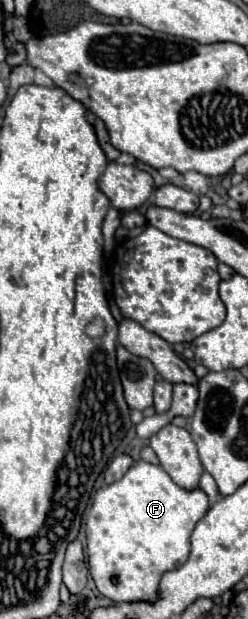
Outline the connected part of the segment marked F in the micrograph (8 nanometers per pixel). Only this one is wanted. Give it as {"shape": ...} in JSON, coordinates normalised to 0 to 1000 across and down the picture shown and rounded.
{"shape":[[[577,742],[544,745],[544,748],[520,754],[520,761],[496,767],[488,777],[464,777],[464,780],[448,780],[448,784],[431,784],[431,787],[407,787],[407,790],[383,796],[375,816],[367,816],[359,832],[351,832],[351,848],[343,848],[343,855],[351,855],[359,926],[367,926],[367,932],[375,932],[383,945],[391,945],[391,952],[399,952],[399,958],[423,961],[423,964],[440,964],[440,968],[464,971],[464,974],[544,974],[544,971],[625,974],[633,964],[641,964],[641,935],[649,935],[649,929],[673,926],[673,922],[714,919],[722,913],[738,913],[738,910],[754,906],[754,900],[762,900],[762,864],[770,864],[778,851],[794,848],[794,842],[835,829],[835,822],[843,822],[843,803],[827,800],[827,793],[810,793],[802,787],[794,787],[794,790],[770,790],[770,793],[722,787],[722,784],[657,761],[649,751],[617,751],[617,748],[577,745]]]}

